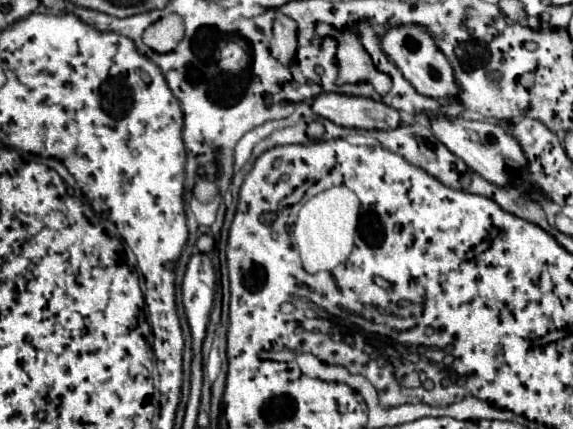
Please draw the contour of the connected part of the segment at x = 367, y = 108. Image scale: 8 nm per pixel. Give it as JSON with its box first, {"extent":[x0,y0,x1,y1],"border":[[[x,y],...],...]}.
{"extent":[311,94,401,130],"border":[[[321,94],[311,104],[313,112],[345,128],[359,130],[393,130],[401,124],[401,114],[371,98],[345,96],[345,94]]]}

